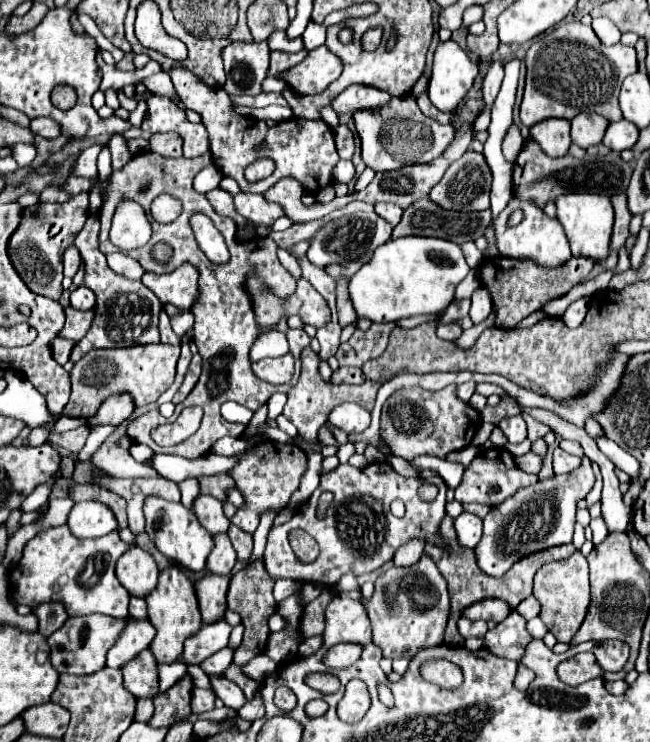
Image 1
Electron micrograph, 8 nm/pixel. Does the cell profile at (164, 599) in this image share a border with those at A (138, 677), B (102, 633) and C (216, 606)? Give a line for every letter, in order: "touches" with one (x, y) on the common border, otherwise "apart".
A: touches (153, 655)
B: apart
C: touches (197, 603)

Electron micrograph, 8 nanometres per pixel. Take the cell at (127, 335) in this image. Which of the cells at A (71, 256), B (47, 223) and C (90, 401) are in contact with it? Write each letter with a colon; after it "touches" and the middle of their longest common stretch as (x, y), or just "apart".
A: touches (78, 250)
B: touches (81, 229)
C: touches (116, 347)

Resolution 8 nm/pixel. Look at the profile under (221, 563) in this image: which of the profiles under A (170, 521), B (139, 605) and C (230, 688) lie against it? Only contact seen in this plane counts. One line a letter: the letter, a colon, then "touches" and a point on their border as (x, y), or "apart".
A: touches (210, 552)
B: apart
C: apart

